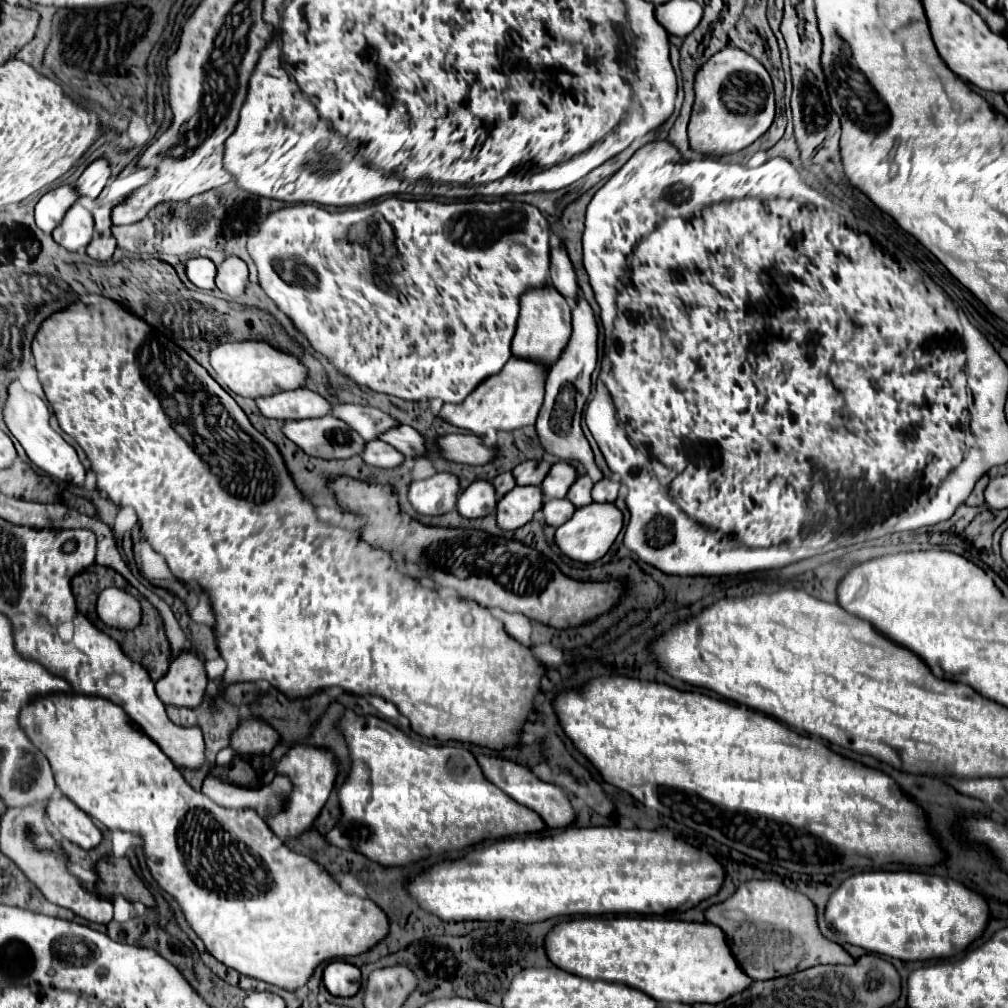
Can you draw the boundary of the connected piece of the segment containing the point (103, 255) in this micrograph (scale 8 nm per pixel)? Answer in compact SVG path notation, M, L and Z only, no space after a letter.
M101 235L101 237L93 237L93 243L89 243L87 247L87 255L93 259L93 261L99 261L99 263L107 263L113 253L115 253L115 239L113 235Z

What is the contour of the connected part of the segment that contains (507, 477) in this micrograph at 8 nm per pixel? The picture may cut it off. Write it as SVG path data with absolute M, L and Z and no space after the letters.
M501 473L501 475L497 475L497 477L495 477L491 483L493 483L493 487L495 487L497 499L501 499L503 495L507 495L507 493L509 493L509 491L515 487L511 473Z

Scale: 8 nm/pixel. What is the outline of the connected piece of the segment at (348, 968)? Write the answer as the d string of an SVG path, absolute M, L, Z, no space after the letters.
M331 961L323 969L323 985L331 995L351 997L357 993L361 971L347 961Z

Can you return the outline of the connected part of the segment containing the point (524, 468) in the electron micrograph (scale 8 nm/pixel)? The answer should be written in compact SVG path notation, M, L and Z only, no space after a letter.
M529 461L517 465L511 473L517 485L539 485L541 479L545 477L545 471L549 471L549 467L551 465L547 461Z

